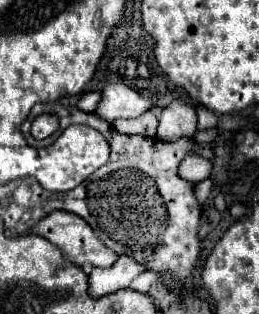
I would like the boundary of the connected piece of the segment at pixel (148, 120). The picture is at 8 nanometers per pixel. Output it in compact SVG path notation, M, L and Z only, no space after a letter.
M145 111L137 119L117 119L113 121L113 129L123 135L143 135L143 137L155 137L157 131L157 117L153 111Z

